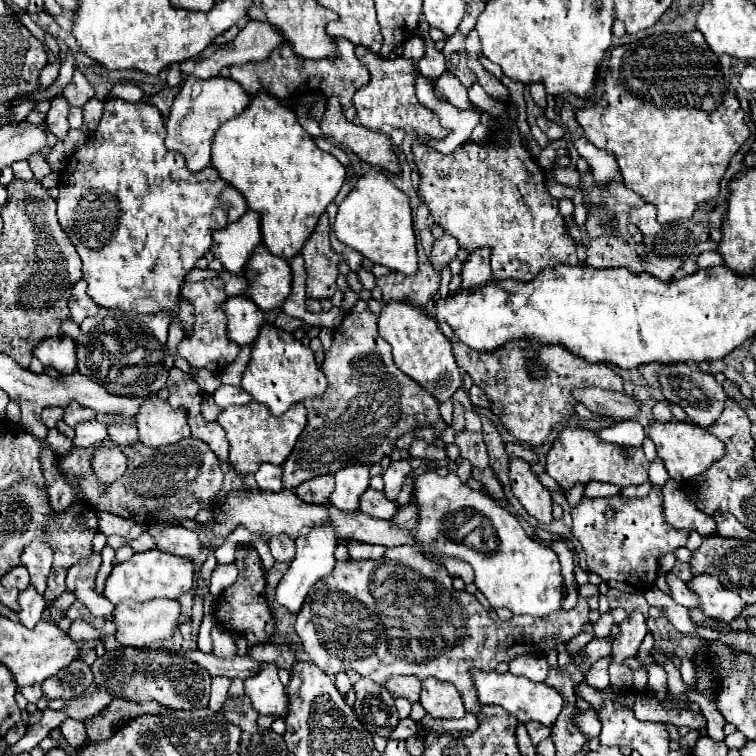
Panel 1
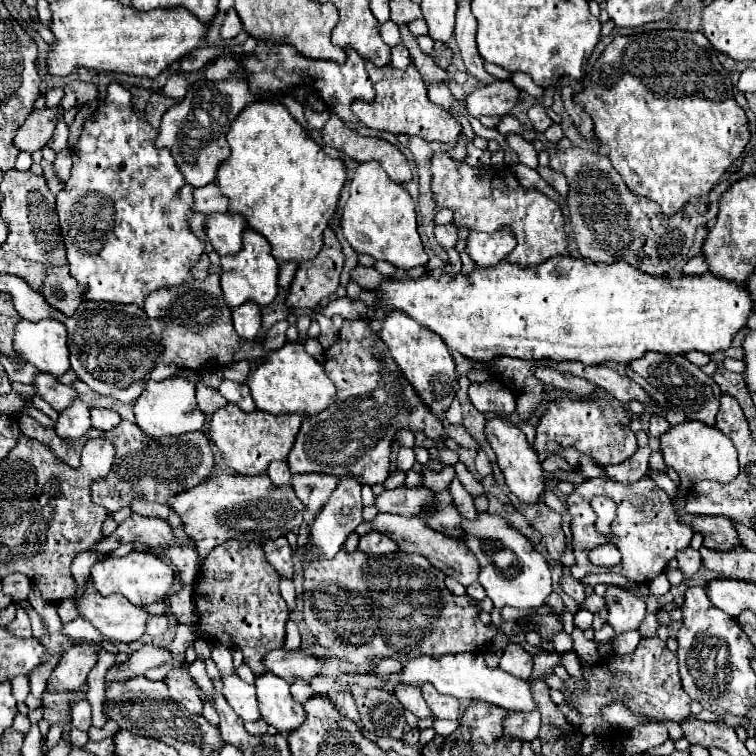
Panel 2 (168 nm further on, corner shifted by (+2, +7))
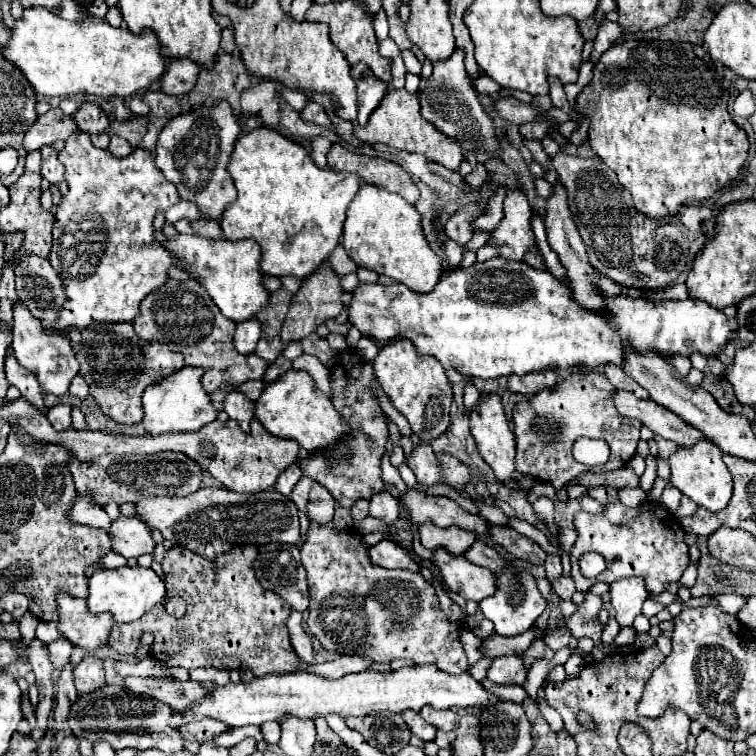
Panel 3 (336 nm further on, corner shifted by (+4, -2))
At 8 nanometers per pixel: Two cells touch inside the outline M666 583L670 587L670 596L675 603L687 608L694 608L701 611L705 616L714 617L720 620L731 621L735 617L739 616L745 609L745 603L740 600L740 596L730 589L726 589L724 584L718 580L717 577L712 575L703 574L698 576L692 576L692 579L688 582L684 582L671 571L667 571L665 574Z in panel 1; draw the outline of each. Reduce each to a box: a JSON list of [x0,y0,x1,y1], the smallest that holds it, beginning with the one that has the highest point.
[[665,571,697,609],[686,575,745,621]]

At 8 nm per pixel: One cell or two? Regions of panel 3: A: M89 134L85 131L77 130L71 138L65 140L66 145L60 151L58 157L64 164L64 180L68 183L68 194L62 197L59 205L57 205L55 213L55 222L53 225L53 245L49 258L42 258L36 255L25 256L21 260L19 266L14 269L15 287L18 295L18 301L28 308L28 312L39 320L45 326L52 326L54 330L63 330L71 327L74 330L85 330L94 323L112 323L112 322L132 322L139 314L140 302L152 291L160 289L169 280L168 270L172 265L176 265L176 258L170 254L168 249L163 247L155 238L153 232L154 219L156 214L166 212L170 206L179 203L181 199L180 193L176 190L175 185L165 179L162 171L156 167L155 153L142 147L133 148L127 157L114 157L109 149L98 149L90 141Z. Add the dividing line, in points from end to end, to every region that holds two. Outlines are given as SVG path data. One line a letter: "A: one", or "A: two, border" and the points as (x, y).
A: two, border (49, 258), (49, 264), (64, 284), (66, 296), (57, 319), (52, 325)

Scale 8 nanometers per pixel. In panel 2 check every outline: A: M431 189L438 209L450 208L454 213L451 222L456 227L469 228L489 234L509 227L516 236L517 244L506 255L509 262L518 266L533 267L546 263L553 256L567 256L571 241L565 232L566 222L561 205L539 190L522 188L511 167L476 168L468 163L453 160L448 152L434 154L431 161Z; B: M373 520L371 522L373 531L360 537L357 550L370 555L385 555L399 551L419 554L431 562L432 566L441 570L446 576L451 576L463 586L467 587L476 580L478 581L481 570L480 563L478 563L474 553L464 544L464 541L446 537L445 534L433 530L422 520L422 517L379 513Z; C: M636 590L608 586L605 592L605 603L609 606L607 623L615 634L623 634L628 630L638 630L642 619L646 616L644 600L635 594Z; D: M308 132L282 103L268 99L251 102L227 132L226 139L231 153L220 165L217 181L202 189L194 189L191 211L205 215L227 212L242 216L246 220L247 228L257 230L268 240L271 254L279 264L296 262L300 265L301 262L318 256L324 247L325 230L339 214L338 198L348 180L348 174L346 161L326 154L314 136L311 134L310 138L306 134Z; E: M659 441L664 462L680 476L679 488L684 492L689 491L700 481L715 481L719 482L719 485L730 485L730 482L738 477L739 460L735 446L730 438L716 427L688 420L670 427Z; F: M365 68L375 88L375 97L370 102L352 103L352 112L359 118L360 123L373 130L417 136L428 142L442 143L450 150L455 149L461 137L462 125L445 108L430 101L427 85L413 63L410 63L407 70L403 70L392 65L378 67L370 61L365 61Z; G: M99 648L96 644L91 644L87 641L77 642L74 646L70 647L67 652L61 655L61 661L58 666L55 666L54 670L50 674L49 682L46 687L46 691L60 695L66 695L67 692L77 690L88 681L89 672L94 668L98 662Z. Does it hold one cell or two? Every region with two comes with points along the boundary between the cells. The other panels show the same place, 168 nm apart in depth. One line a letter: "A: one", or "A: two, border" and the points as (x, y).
A: one
B: two, border (373, 531), (377, 530), (388, 535), (398, 546), (399, 550)
C: one
D: two, border (217, 182), (221, 194), (226, 201), (227, 211)
E: one
F: one
G: one

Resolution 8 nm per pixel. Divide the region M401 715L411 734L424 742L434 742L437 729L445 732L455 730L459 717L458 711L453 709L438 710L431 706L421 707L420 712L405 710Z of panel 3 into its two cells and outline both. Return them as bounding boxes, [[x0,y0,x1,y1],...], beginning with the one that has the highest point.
[[419,706,459,731],[401,710,437,742]]

